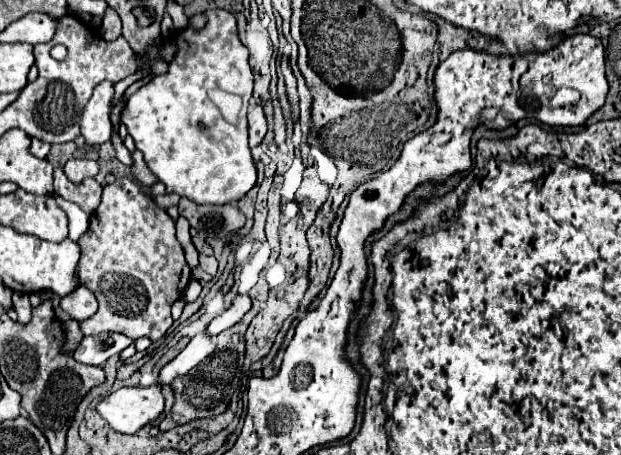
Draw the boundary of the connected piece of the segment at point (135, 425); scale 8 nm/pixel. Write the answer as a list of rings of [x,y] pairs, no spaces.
[[[155,386],[119,388],[97,404],[99,416],[121,434],[135,434],[163,412],[163,394]]]

